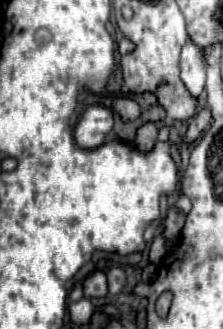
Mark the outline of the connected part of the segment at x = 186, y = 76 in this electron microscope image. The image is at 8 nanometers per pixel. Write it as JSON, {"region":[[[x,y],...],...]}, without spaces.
{"region":[[[188,40],[182,48],[182,58],[180,58],[180,70],[182,70],[182,80],[188,86],[192,96],[200,96],[204,90],[206,82],[206,58],[204,58],[204,48],[194,46],[192,40]]]}

